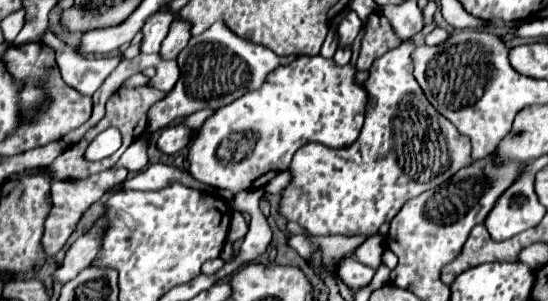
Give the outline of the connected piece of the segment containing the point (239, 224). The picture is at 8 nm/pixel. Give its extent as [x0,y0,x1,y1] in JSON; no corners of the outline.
[228,212,248,242]

